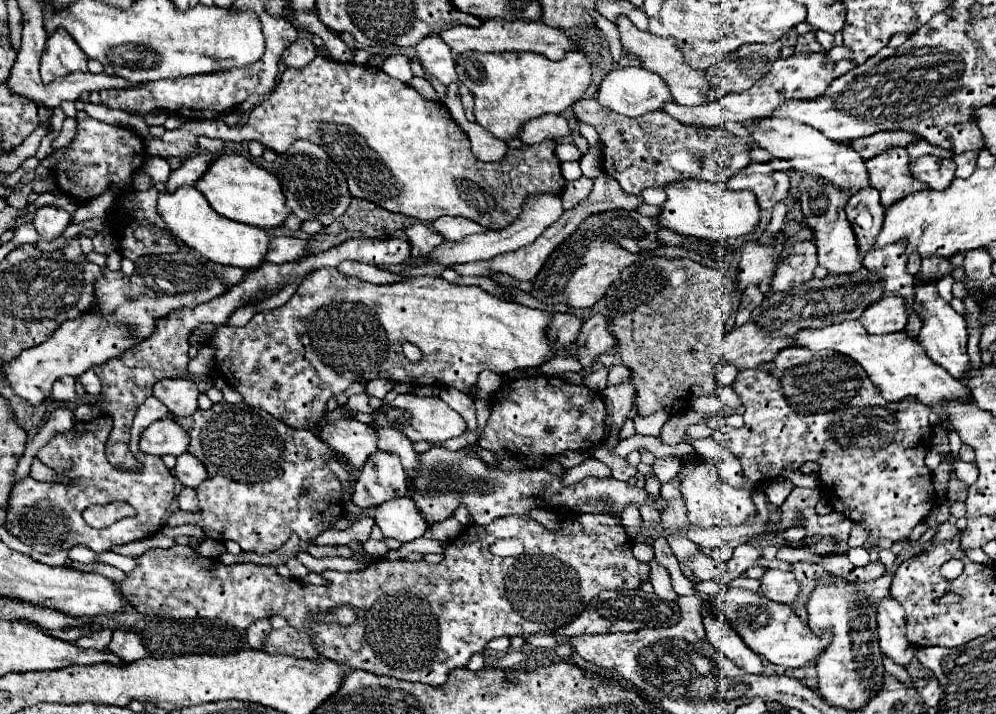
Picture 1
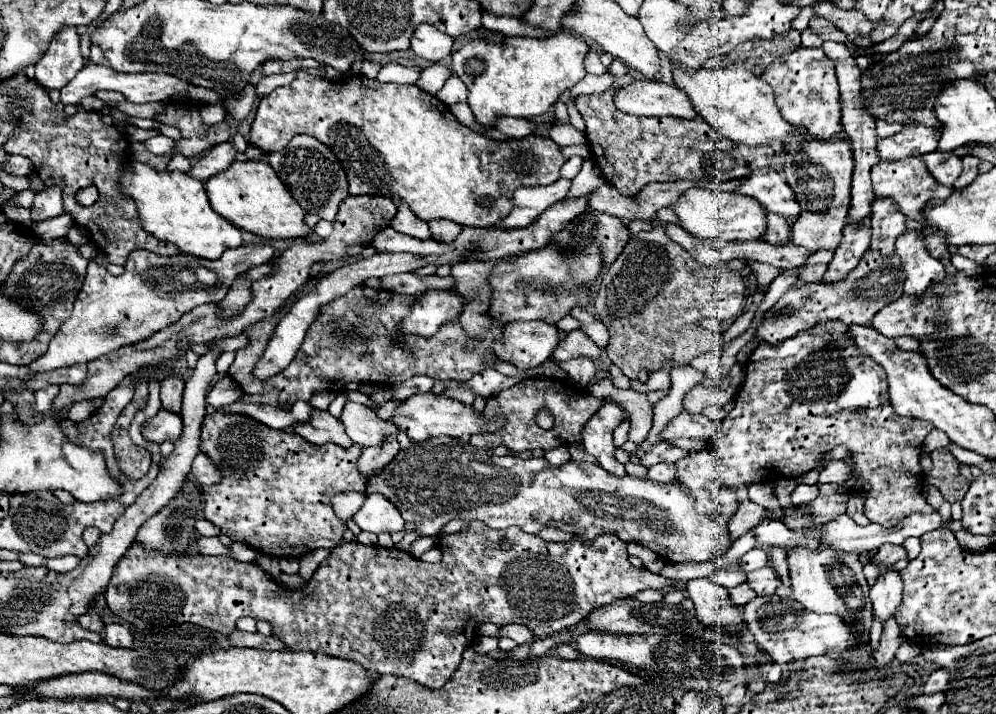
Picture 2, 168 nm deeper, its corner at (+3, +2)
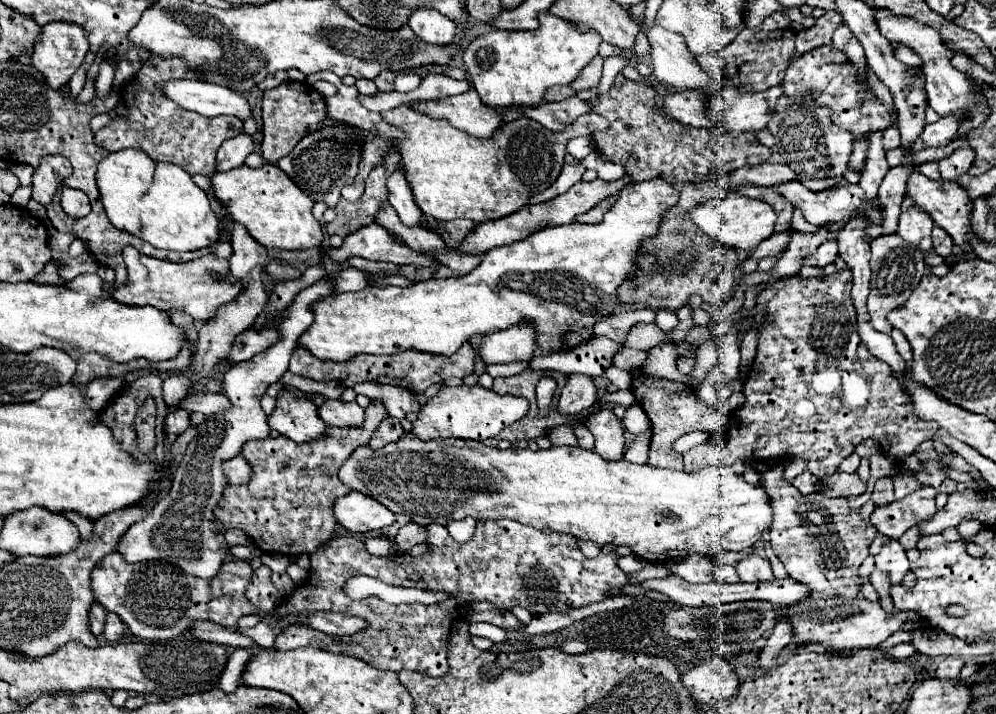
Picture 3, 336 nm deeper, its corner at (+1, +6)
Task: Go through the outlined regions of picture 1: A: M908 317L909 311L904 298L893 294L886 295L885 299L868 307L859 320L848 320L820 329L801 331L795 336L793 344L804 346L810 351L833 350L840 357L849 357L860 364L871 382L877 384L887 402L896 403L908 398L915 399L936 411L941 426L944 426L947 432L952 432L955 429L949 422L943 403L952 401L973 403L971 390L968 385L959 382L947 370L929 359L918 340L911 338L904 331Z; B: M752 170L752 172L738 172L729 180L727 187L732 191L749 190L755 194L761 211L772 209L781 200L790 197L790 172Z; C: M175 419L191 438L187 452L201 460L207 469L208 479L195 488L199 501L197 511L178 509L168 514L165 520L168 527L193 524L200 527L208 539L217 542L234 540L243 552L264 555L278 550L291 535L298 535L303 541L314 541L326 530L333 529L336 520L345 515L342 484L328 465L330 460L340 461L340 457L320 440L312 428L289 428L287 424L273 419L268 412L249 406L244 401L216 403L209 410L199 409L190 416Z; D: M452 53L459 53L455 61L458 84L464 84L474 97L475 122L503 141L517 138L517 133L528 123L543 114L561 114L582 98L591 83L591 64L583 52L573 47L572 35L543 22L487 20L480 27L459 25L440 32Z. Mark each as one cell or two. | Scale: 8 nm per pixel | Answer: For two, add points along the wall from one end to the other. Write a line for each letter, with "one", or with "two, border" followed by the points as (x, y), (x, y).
A: two, border (859, 320), (866, 330), (875, 334), (903, 331)
B: one
C: one
D: two, border (575, 49), (570, 49), (559, 59), (523, 50), (483, 52), (470, 49), (459, 53)

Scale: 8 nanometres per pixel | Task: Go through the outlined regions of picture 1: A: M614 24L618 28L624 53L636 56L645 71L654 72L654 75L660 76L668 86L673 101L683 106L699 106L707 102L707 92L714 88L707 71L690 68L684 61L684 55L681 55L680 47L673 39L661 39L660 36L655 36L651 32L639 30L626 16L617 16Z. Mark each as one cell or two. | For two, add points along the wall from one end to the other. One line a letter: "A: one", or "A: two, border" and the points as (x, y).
A: one

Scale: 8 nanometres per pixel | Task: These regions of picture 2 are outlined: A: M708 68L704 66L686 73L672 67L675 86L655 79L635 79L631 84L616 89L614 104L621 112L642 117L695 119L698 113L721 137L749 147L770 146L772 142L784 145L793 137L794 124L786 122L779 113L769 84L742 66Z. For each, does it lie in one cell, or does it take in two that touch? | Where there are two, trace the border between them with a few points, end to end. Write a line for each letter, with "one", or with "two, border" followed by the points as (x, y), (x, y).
A: two, border (674, 86), (679, 87), (688, 96), (696, 113)

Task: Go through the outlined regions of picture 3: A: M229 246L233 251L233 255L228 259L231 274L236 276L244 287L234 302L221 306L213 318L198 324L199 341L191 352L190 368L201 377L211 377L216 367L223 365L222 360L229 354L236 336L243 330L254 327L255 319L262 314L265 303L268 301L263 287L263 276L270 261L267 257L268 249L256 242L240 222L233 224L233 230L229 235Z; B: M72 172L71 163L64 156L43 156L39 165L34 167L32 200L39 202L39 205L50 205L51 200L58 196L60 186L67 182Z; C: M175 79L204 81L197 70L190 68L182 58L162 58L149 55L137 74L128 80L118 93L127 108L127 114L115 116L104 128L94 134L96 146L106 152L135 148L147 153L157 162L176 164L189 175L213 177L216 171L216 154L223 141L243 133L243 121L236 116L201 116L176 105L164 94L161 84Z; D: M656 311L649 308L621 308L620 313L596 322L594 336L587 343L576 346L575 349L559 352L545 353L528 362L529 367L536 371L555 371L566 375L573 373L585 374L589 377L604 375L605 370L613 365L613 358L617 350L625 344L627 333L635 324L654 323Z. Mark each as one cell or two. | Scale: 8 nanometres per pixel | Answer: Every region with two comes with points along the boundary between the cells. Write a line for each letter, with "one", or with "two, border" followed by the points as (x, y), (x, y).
A: one
B: one
C: one
D: two, border (594, 335), (605, 335), (623, 344)

